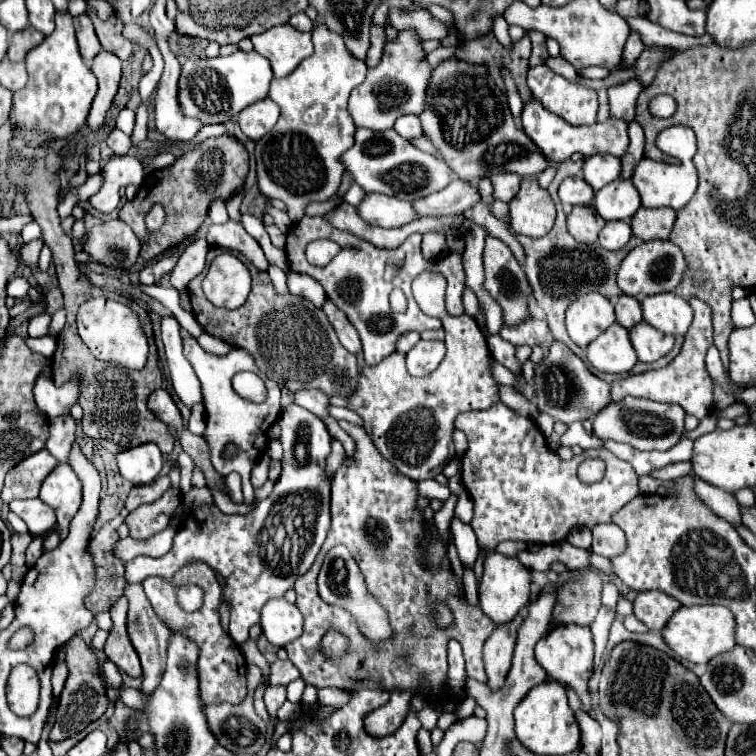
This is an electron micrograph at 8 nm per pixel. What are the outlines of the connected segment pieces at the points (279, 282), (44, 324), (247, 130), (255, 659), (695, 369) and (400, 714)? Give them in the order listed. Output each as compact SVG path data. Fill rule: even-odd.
M270 265L270 267L268 267L268 275L270 275L270 279L272 279L274 289L276 289L280 295L286 295L286 293L288 293L288 285L286 285L286 273L284 273L282 269L278 269L278 267Z
M32 317L28 321L28 335L30 337L48 335L48 325L50 325L50 317Z
M262 99L250 107L246 107L240 117L240 129L244 135L248 135L252 141L258 141L264 137L278 121L280 109L272 99Z
M248 639L242 645L239 645L247 664L255 664L262 669L262 685L268 685L268 671L270 671L270 663L267 662L263 654L259 651L257 643L252 639Z
M690 299L690 307L694 309L694 321L684 337L684 345L682 345L680 353L676 355L676 359L662 369L630 375L630 377L624 377L624 379L612 383L612 401L614 403L632 395L632 397L654 399L658 403L676 403L688 415L694 415L696 419L704 419L710 413L710 407L714 405L712 403L712 379L706 371L704 355L706 355L708 347L712 345L712 329L714 329L712 327L712 307L708 303L704 303L702 299Z
M392 691L390 693L390 701L386 705L382 705L382 707L378 707L372 713L366 715L364 729L372 737L386 737L386 735L394 733L402 725L404 715L408 713L410 697L412 697L410 693Z

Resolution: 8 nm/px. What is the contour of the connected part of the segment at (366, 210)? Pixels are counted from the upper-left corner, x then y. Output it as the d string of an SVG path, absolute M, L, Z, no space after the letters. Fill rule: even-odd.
M368 193L366 199L356 209L364 221L380 227L390 227L390 229L422 219L422 215L414 211L410 201L402 201L380 193Z

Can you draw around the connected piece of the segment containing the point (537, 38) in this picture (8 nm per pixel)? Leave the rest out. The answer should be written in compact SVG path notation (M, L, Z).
M528 31L530 39L532 39L532 55L530 55L530 67L534 65L542 65L548 59L548 51L546 51L546 39L542 39L542 33L538 31Z

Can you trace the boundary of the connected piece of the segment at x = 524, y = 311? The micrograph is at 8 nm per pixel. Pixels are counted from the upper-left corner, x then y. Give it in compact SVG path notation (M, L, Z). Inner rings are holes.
M488 237L486 239L486 249L484 249L484 289L492 295L492 299L502 307L502 319L508 327L518 327L520 323L530 319L530 311L528 311L528 301L532 295L532 287L530 281L524 273L524 269L518 265L514 253L510 251L510 247L496 239L496 237Z

